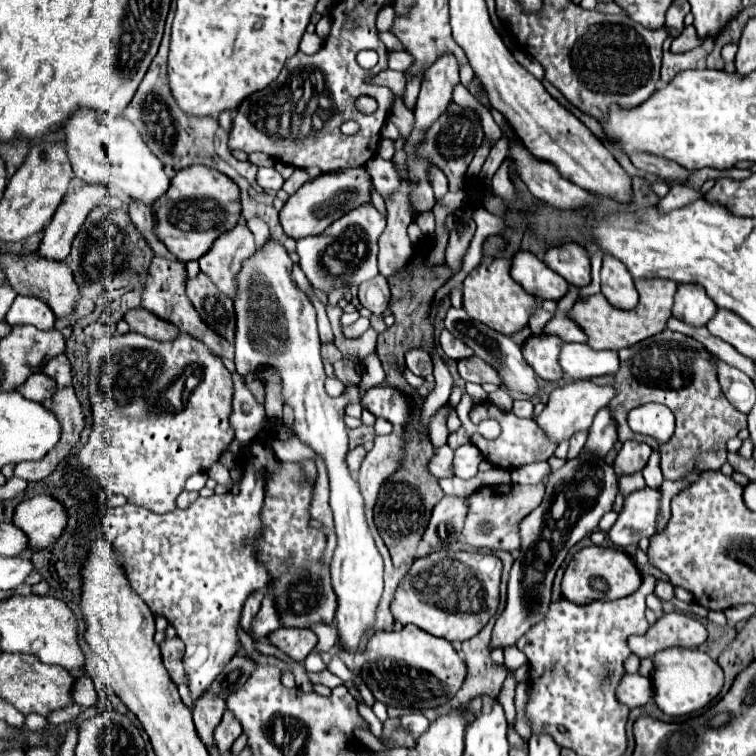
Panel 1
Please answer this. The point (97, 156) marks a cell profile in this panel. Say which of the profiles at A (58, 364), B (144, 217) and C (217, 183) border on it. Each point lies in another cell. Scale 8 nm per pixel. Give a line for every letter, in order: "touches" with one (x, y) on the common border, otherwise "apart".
A: apart
B: touches (141, 201)
C: touches (162, 194)

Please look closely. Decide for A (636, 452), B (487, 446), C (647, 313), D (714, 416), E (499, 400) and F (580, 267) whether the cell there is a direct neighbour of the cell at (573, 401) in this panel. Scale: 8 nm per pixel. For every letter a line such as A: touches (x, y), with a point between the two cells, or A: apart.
A: apart
B: touches (544, 432)
C: apart
D: touches (606, 385)
E: apart
F: apart

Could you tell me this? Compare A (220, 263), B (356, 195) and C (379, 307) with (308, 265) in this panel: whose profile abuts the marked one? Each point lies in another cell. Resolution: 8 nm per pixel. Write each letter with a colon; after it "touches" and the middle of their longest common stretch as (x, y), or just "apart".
A: apart
B: touches (333, 221)
C: touches (366, 280)

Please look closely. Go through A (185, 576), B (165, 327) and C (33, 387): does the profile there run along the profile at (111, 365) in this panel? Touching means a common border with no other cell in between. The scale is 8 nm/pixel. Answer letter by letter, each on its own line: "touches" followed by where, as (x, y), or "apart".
A: touches (150, 510)
B: touches (153, 337)
C: apart

